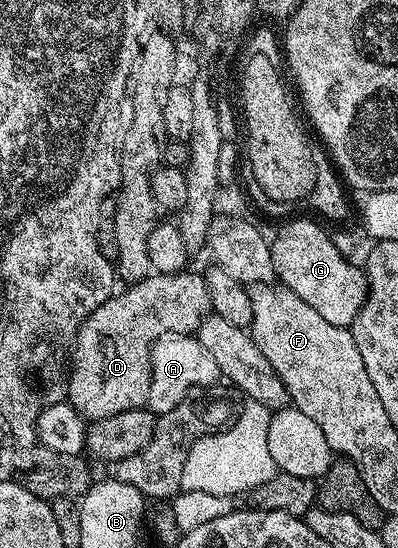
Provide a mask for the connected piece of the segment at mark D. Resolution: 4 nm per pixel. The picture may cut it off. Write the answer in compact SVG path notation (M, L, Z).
M182 270L176 275L150 274L146 276L144 280L140 280L139 283L128 285L128 287L124 289L126 292L118 291L116 294L110 296L107 302L103 302L103 306L99 306L83 321L83 323L81 323L81 329L77 331L75 347L71 352L71 371L67 376L67 400L80 416L85 417L86 421L92 422L95 420L102 420L103 418L111 418L111 414L123 414L123 410L146 407L149 402L151 354L153 353L153 344L155 341L157 341L160 336L188 336L196 333L197 329L201 326L202 319L210 315L209 290L205 285L204 275L197 273L196 276L195 273L189 271L190 270Z

